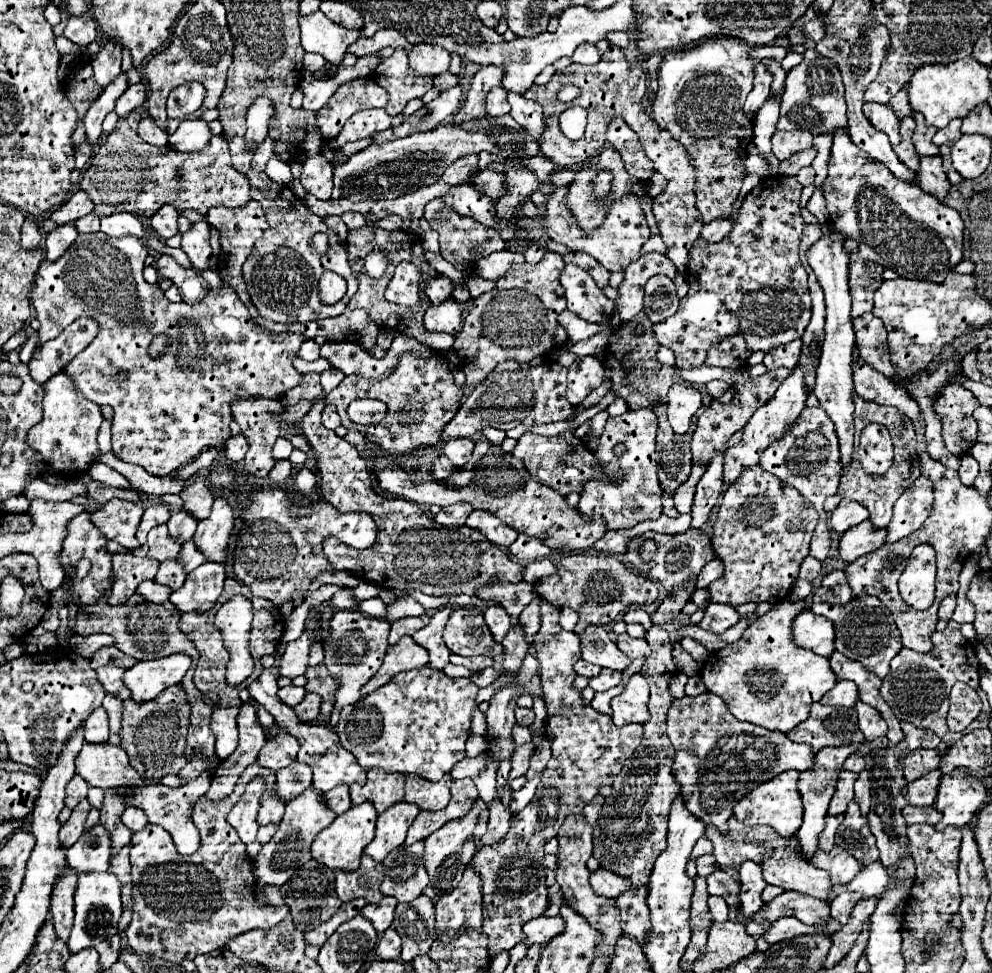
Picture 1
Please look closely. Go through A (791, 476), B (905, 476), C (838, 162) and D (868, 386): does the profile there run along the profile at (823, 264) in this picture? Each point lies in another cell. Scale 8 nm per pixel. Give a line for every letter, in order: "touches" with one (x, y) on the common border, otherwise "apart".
A: touches (835, 433)
B: touches (853, 428)
C: touches (836, 231)
D: touches (852, 377)

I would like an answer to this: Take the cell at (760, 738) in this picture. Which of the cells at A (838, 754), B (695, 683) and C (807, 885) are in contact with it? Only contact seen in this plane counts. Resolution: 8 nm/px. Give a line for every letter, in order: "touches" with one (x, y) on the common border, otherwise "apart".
A: touches (811, 765)
B: touches (697, 695)
C: touches (718, 828)

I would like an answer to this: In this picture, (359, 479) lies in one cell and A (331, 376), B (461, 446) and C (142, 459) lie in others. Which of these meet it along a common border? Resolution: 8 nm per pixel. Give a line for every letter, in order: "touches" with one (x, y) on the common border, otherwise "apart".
A: touches (322, 385)
B: apart
C: touches (291, 388)

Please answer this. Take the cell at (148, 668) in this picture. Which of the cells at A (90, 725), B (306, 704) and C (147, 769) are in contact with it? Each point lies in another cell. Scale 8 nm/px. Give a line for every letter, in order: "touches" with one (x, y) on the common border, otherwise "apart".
A: apart
B: apart
C: touches (156, 696)

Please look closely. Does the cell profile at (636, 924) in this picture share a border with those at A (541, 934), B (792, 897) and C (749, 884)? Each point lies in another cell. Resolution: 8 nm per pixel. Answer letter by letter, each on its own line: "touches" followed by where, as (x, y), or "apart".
A: apart
B: apart
C: apart

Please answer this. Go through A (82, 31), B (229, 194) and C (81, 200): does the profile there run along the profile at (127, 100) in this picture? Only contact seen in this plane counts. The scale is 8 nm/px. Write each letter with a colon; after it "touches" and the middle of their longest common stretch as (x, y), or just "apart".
A: apart
B: touches (128, 112)
C: apart

